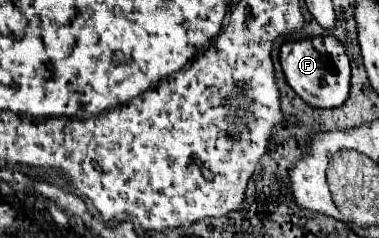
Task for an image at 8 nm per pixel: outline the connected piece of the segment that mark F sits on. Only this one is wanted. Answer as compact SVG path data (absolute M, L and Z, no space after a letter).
M332 35L312 37L304 41L284 43L280 49L280 65L290 87L316 109L334 109L346 103L350 89L350 61L342 43Z

